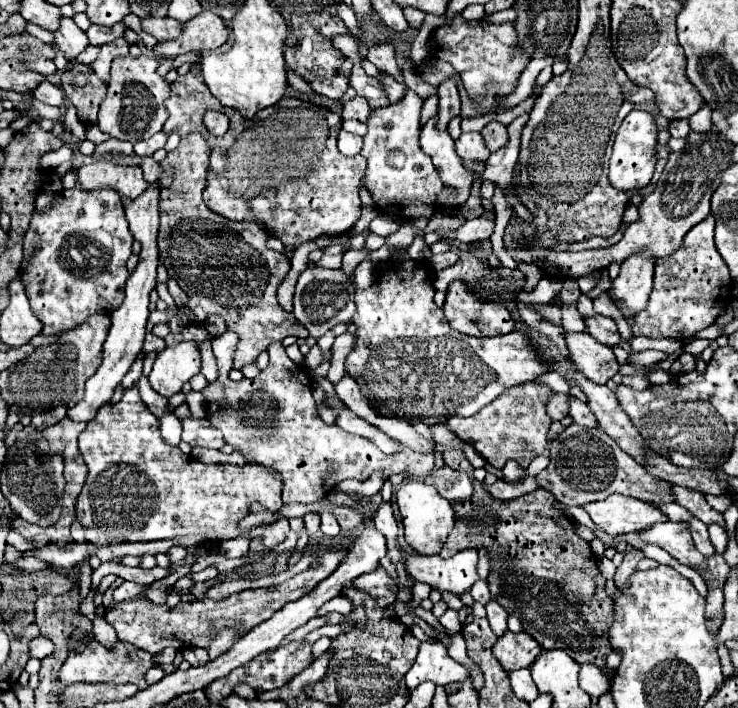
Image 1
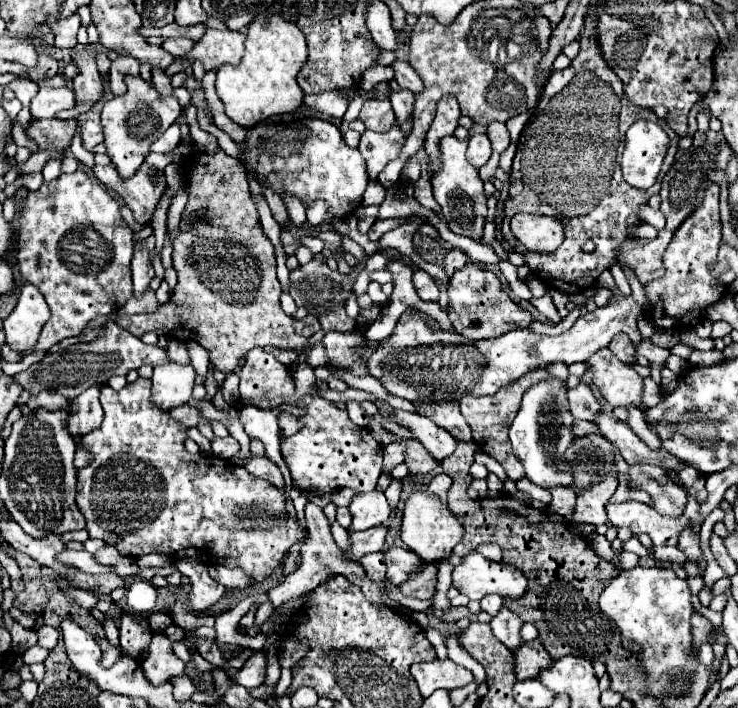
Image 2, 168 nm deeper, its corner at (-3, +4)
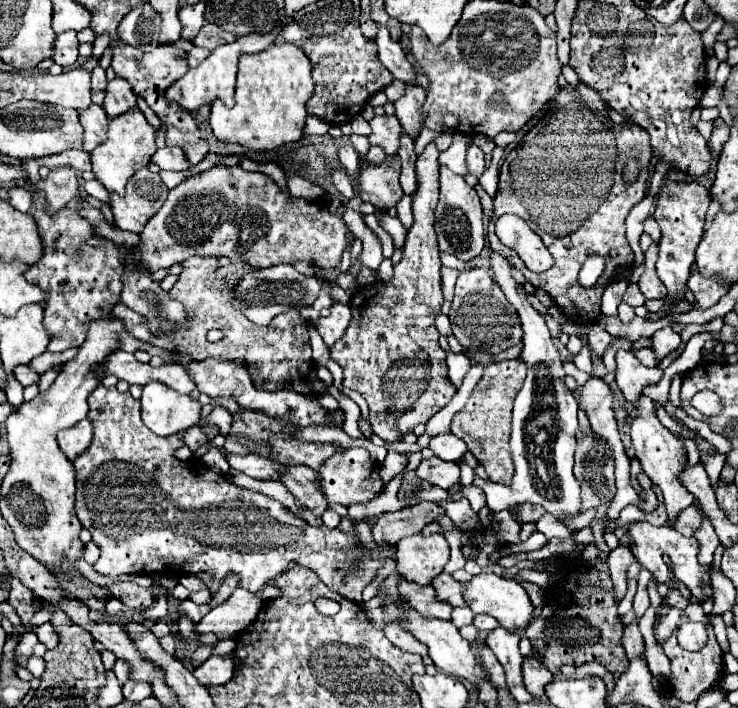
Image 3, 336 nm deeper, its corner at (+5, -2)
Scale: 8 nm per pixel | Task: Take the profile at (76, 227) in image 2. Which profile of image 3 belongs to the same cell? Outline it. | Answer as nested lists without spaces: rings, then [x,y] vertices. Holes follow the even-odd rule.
[[[33,191],[33,217],[39,225],[39,233],[43,237],[45,253],[41,263],[35,263],[29,267],[25,279],[39,285],[45,293],[49,293],[49,301],[45,303],[45,331],[51,335],[49,351],[65,351],[69,347],[79,347],[87,337],[87,325],[93,319],[101,319],[121,297],[121,249],[107,239],[99,239],[93,235],[93,227],[77,213],[77,203],[69,203],[61,213],[55,213],[49,217],[45,213],[45,201],[39,197],[39,193]]]

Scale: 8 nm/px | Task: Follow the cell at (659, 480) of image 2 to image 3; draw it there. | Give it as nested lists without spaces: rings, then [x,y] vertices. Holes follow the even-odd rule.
[[[691,505],[691,507],[687,507],[685,511],[681,511],[681,517],[677,519],[675,529],[677,529],[679,533],[683,533],[685,537],[693,537],[695,531],[701,527],[701,521],[703,521],[703,517],[701,517],[699,509],[697,509],[695,505]]]

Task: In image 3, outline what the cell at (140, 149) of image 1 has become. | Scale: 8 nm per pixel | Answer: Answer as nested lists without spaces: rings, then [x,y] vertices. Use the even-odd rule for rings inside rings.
[[[163,147],[163,149],[157,149],[155,155],[151,157],[153,163],[157,163],[161,169],[167,169],[167,171],[185,171],[189,169],[189,159],[187,155],[183,153],[181,147]]]

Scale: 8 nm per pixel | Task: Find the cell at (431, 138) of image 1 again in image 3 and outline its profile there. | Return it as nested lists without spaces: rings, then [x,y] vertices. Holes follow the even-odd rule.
[[[441,167],[439,173],[441,195],[435,211],[435,231],[439,239],[439,249],[455,255],[461,261],[471,261],[479,257],[485,247],[485,229],[481,221],[481,201],[477,191],[465,183],[461,175],[455,175],[451,169]]]

